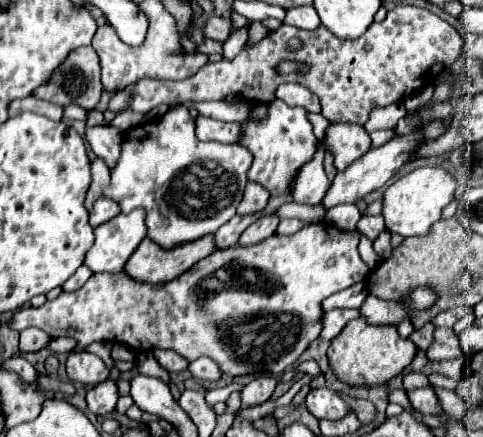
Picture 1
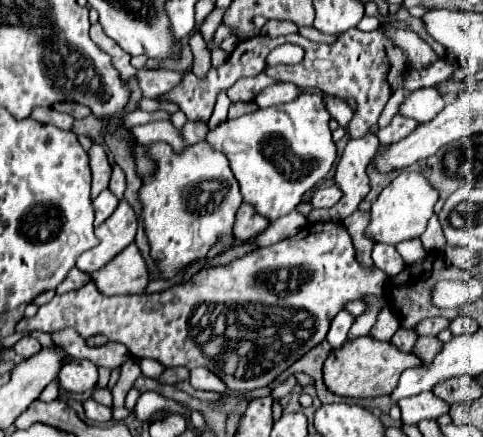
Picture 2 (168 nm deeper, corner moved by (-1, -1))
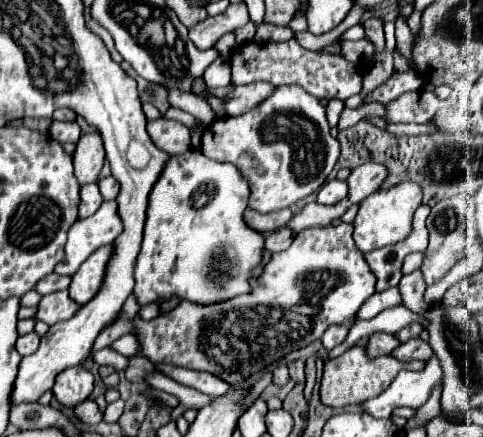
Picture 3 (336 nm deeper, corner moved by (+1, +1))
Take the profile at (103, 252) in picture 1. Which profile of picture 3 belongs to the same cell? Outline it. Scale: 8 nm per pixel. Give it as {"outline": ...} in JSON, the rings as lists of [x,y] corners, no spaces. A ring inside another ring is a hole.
{"outline":[[[109,200],[99,206],[99,210],[89,216],[89,218],[79,218],[67,234],[67,244],[65,244],[65,258],[55,266],[55,274],[61,276],[73,276],[73,270],[93,250],[99,246],[111,244],[117,234],[121,234],[121,220],[117,218],[117,202]]]}

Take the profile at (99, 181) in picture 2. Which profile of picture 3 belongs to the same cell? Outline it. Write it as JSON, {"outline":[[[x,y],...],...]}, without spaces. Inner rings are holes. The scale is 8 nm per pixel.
{"outline":[[[99,132],[83,134],[73,152],[73,166],[75,166],[75,176],[79,184],[97,182],[103,162],[105,162],[105,150],[103,150],[103,140]]]}

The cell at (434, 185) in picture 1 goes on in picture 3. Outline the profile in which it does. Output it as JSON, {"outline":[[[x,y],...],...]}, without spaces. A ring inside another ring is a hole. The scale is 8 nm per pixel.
{"outline":[[[401,182],[389,190],[379,190],[379,192],[371,194],[369,198],[365,198],[365,202],[361,202],[355,222],[353,222],[355,246],[365,254],[375,248],[383,248],[383,246],[401,242],[401,238],[407,238],[409,230],[411,230],[413,212],[421,206],[421,196],[423,196],[421,186],[417,186],[413,182]]]}

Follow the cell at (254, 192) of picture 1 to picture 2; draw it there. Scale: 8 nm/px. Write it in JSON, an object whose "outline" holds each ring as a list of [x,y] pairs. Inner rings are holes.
{"outline":[[[243,202],[235,214],[233,234],[237,240],[247,240],[247,238],[253,238],[259,232],[263,232],[267,226],[269,226],[269,220],[259,216],[251,204]]]}

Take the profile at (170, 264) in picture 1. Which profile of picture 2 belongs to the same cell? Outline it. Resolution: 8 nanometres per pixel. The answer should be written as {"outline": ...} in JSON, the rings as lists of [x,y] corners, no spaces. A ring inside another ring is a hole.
{"outline":[[[129,244],[103,272],[91,274],[103,294],[141,294],[149,286],[149,268],[137,244]]]}

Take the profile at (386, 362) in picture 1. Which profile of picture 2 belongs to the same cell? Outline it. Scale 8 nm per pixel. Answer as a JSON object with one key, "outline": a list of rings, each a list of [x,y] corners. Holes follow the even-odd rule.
{"outline":[[[367,334],[345,342],[337,350],[331,350],[323,366],[323,378],[325,378],[325,386],[333,394],[351,396],[351,398],[375,398],[375,396],[391,394],[397,388],[399,376],[407,368],[413,368],[419,364],[421,360],[415,354],[405,354],[399,348],[393,348],[391,342],[381,342]]]}

